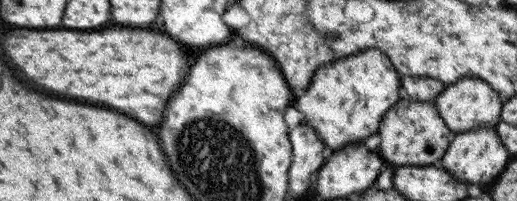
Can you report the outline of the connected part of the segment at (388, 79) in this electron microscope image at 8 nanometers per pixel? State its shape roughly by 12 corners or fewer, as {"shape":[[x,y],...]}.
{"shape":[[380,50],[320,66],[293,102],[335,151],[400,98]]}

